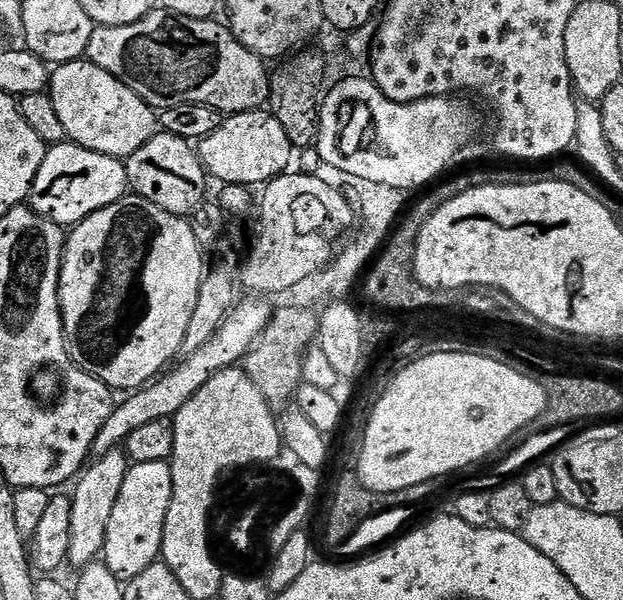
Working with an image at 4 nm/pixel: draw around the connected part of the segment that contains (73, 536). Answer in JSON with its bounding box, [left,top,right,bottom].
[66,450,128,570]

